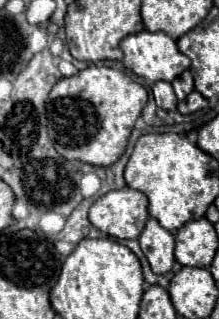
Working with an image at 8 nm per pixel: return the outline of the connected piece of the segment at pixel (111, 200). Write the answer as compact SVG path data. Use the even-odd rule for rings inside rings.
M133 188L111 190L97 198L89 210L91 224L119 240L137 238L147 218L147 196Z

